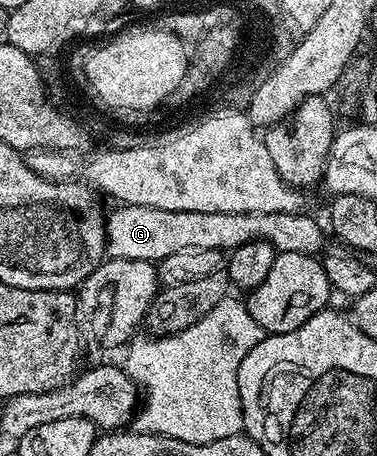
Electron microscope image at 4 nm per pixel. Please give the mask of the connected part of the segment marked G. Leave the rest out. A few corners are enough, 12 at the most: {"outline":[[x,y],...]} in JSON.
{"outline":[[123,204],[106,216],[115,260],[263,240],[318,256],[305,211],[220,214]]}

